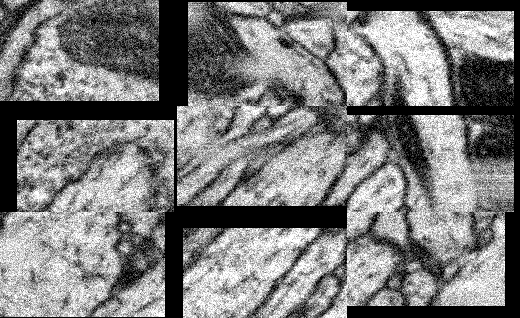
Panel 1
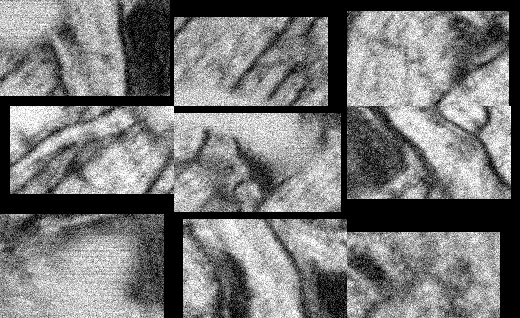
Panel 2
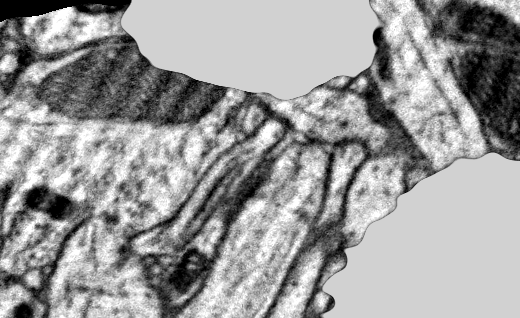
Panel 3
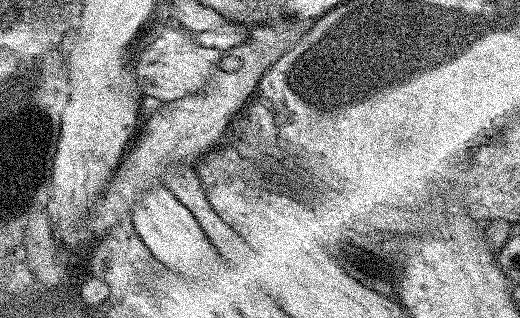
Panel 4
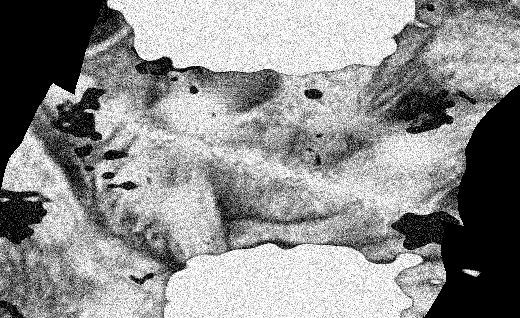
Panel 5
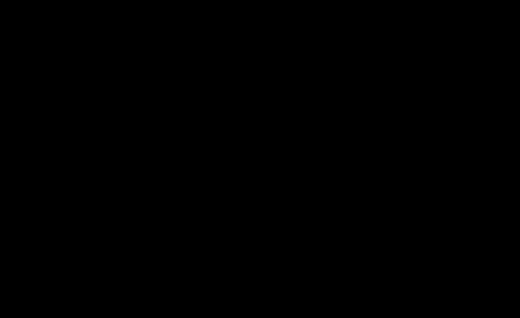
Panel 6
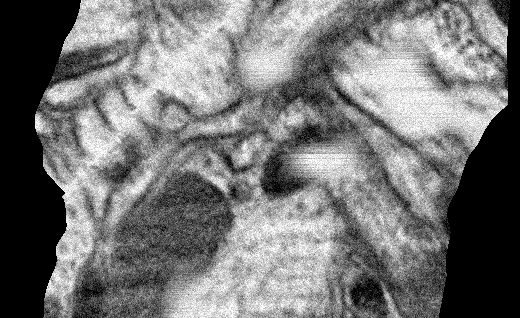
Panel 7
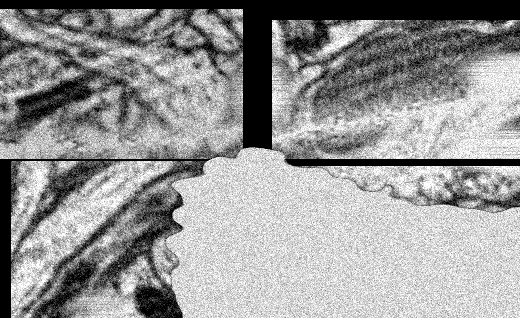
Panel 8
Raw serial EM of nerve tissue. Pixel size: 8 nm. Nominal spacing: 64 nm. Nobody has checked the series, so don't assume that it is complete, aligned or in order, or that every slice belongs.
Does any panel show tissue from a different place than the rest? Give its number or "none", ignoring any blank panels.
none

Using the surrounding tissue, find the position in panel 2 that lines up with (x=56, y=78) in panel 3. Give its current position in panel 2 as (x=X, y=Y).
(x=65, y=234)

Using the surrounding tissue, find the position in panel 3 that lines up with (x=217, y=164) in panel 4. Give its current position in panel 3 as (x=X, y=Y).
(x=305, y=159)

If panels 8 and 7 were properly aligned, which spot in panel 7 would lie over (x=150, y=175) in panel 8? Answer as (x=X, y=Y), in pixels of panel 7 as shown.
(x=298, y=35)

